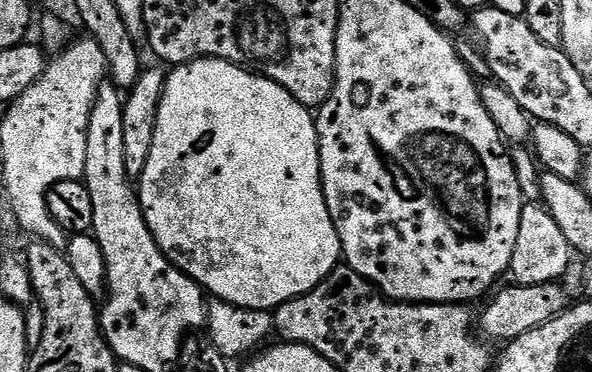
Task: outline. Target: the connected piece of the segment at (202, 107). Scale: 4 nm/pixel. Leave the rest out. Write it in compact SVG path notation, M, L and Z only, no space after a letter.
M198 59L192 63L178 64L168 74L157 113L157 133L153 137L153 149L145 165L145 173L137 180L139 204L161 253L165 253L173 266L185 271L194 283L210 292L215 299L223 299L234 307L274 312L282 303L293 301L321 285L321 281L325 281L329 273L340 266L343 246L337 237L333 217L329 217L325 201L315 120L316 116L308 108L302 107L284 87L264 75L240 67L238 63L230 63L224 59Z

